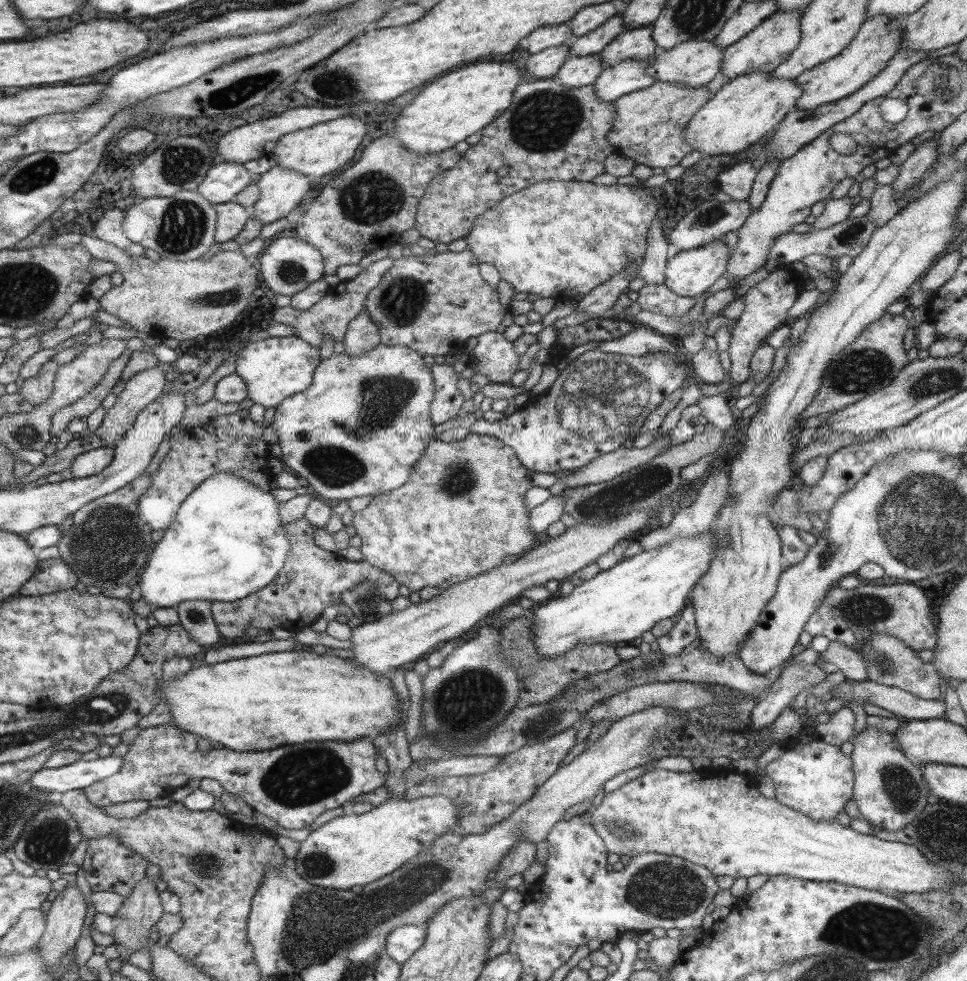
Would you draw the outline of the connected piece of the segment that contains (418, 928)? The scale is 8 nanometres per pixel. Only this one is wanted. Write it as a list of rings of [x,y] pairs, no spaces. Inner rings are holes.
[[[426,924],[406,925],[390,932],[385,952],[400,965],[404,965],[426,941]]]

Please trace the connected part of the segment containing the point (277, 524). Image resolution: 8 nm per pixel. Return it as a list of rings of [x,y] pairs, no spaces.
[[[218,472],[181,504],[172,526],[165,529],[162,539],[152,548],[152,557],[140,580],[142,598],[153,608],[172,608],[191,600],[234,602],[254,595],[277,578],[292,550],[281,520],[281,503],[274,494],[263,492],[243,479]]]

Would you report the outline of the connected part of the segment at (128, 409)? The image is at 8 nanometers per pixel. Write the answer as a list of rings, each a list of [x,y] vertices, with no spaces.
[[[159,363],[150,370],[139,372],[126,382],[118,405],[110,409],[110,413],[106,414],[103,424],[96,431],[106,442],[106,447],[116,449],[116,442],[119,442],[124,432],[134,426],[138,413],[163,394],[168,386],[165,366]]]

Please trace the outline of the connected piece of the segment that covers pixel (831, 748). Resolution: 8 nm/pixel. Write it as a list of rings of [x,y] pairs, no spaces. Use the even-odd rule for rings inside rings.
[[[813,733],[813,738],[810,739],[813,739],[813,745],[796,742],[796,746],[787,750],[777,761],[768,762],[764,774],[774,782],[776,800],[780,804],[798,810],[811,820],[832,823],[839,813],[845,812],[844,806],[854,797],[854,761],[851,756],[844,756],[840,747],[821,741],[818,734]]]

